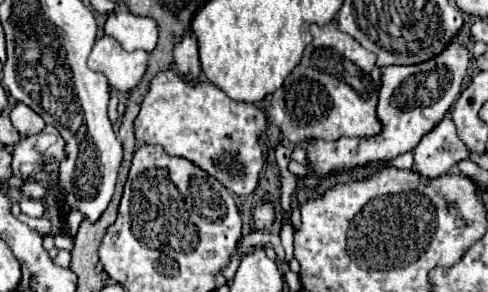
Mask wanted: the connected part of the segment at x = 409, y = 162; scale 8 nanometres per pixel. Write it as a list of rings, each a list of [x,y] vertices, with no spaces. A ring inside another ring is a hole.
[[[403,153],[403,155],[395,157],[393,161],[387,161],[387,165],[393,165],[393,167],[405,169],[405,171],[411,171],[413,169],[413,153]]]

